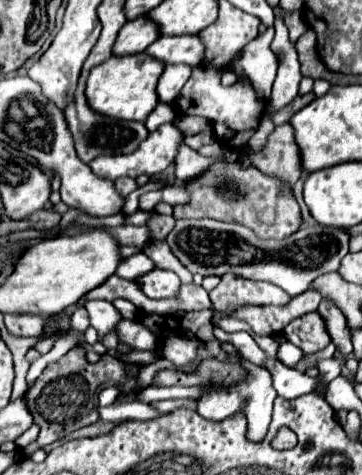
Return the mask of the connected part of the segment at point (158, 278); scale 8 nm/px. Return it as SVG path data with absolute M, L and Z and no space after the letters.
M152 270L144 276L140 276L136 280L142 288L142 292L148 296L148 298L172 298L176 296L178 288L180 288L180 278L174 274L174 272L168 272L168 270Z

